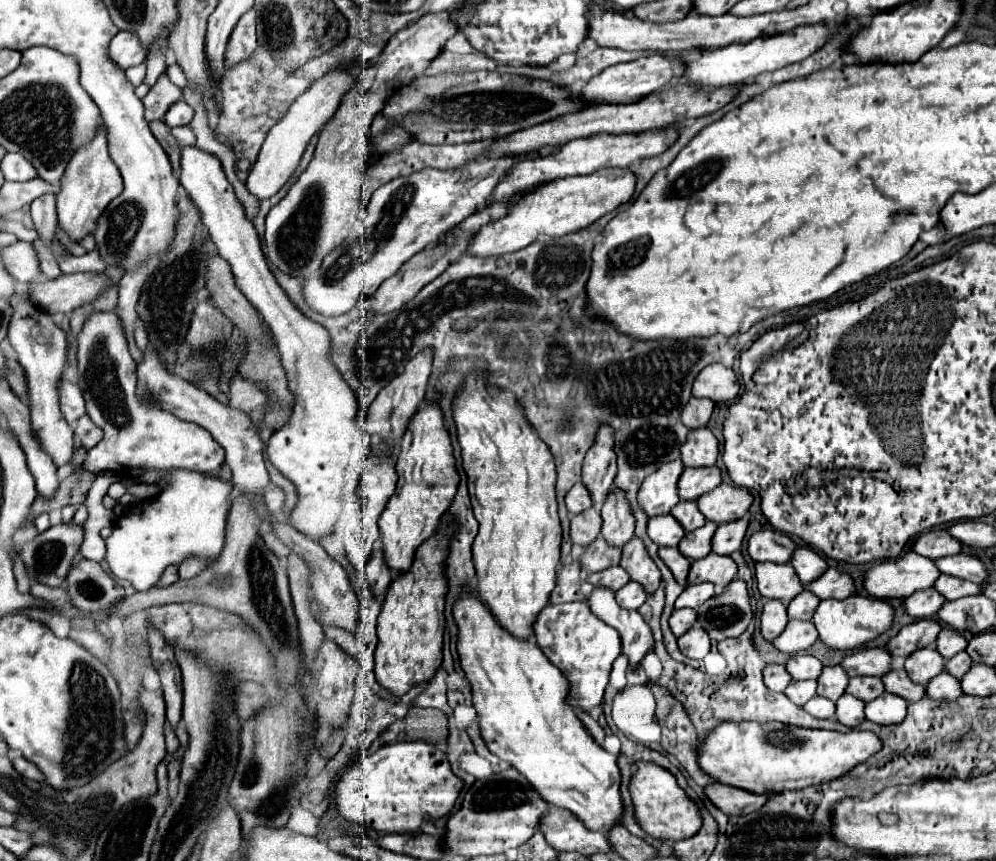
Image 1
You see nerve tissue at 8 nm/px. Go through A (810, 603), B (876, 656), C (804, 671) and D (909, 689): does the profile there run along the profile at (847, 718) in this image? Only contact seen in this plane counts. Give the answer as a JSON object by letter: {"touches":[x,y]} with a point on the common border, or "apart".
{"A":"apart","B":"apart","C":"apart","D":"apart"}

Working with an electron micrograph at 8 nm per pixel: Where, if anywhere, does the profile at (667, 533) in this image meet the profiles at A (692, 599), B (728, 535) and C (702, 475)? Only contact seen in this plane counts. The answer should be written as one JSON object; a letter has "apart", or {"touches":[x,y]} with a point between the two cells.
{"A":"apart","B":"apart","C":"apart"}

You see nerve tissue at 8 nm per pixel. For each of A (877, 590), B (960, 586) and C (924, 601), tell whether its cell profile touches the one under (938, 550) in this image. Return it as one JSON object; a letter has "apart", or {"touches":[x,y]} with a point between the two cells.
{"A":{"touches":[922,555]},"B":"apart","C":"apart"}

